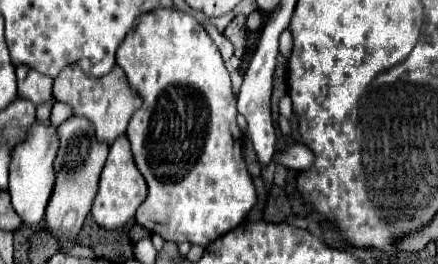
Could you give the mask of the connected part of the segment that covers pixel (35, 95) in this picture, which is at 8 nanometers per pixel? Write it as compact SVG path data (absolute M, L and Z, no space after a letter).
M23 65L17 67L17 89L21 97L31 99L35 105L39 105L51 97L51 87L53 87L51 77L41 75L35 69Z

